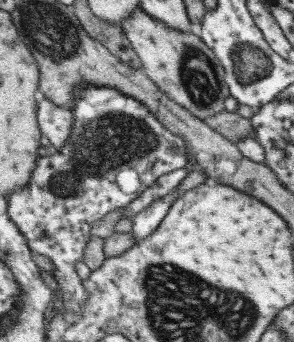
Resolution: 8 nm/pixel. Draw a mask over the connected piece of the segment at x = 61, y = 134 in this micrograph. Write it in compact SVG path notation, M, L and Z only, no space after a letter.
M38 98L36 120L42 138L48 138L56 150L60 150L66 142L70 142L68 138L72 134L72 122L74 122L72 110L64 110L50 100Z

